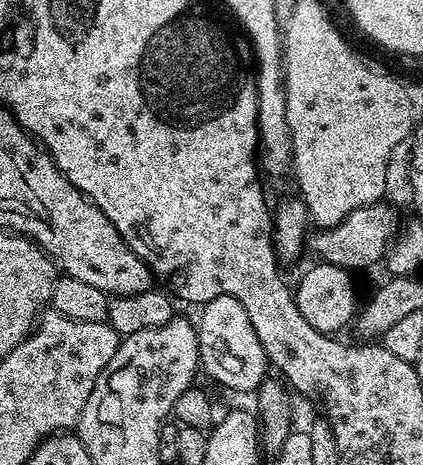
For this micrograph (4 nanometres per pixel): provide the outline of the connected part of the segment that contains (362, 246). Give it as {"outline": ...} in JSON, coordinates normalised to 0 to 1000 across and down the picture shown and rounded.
{"outline":[[[917,432],[877,437],[856,449],[837,449],[837,458],[799,475],[799,484],[749,495],[735,508],[733,540],[738,531],[754,563],[799,570],[835,587],[849,587],[858,574],[870,574],[896,557],[901,563],[915,551],[917,535],[939,512],[948,486],[950,469],[946,471],[943,458]]]}

